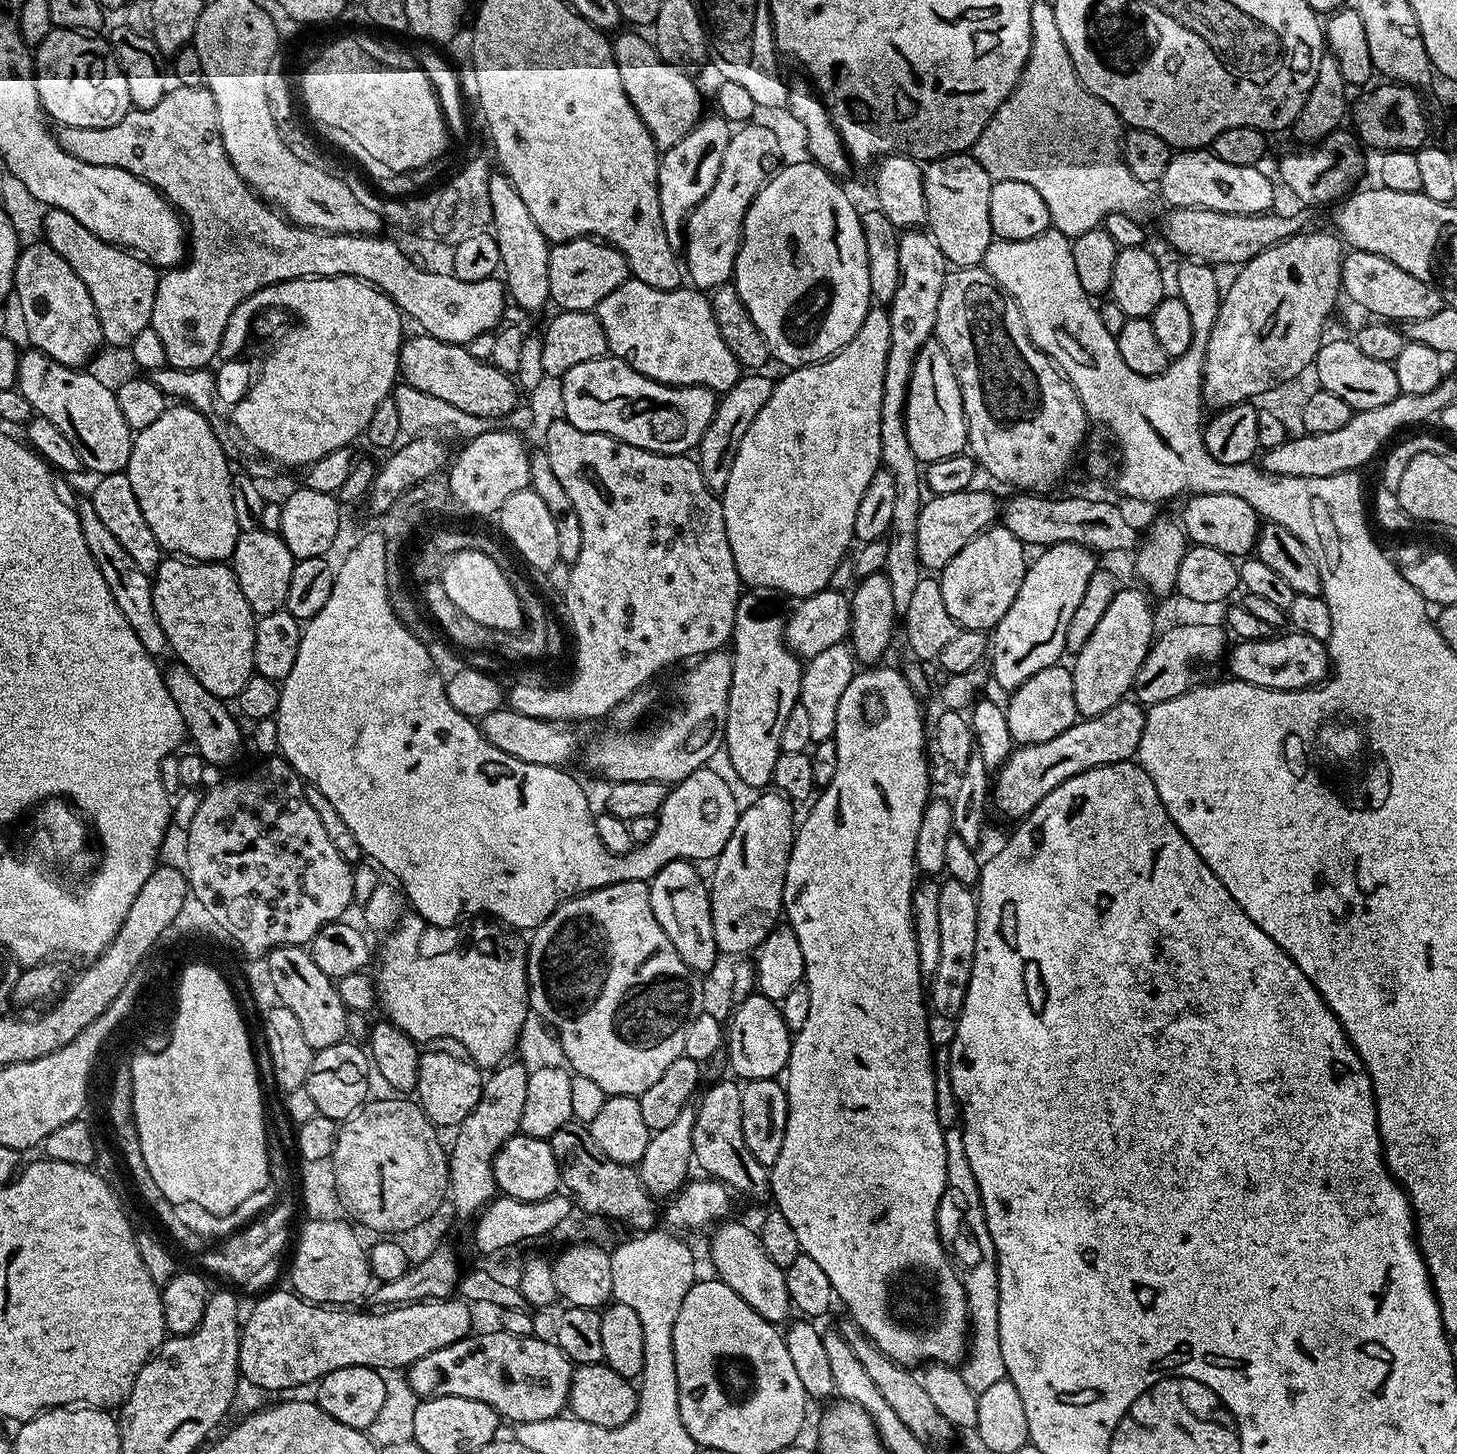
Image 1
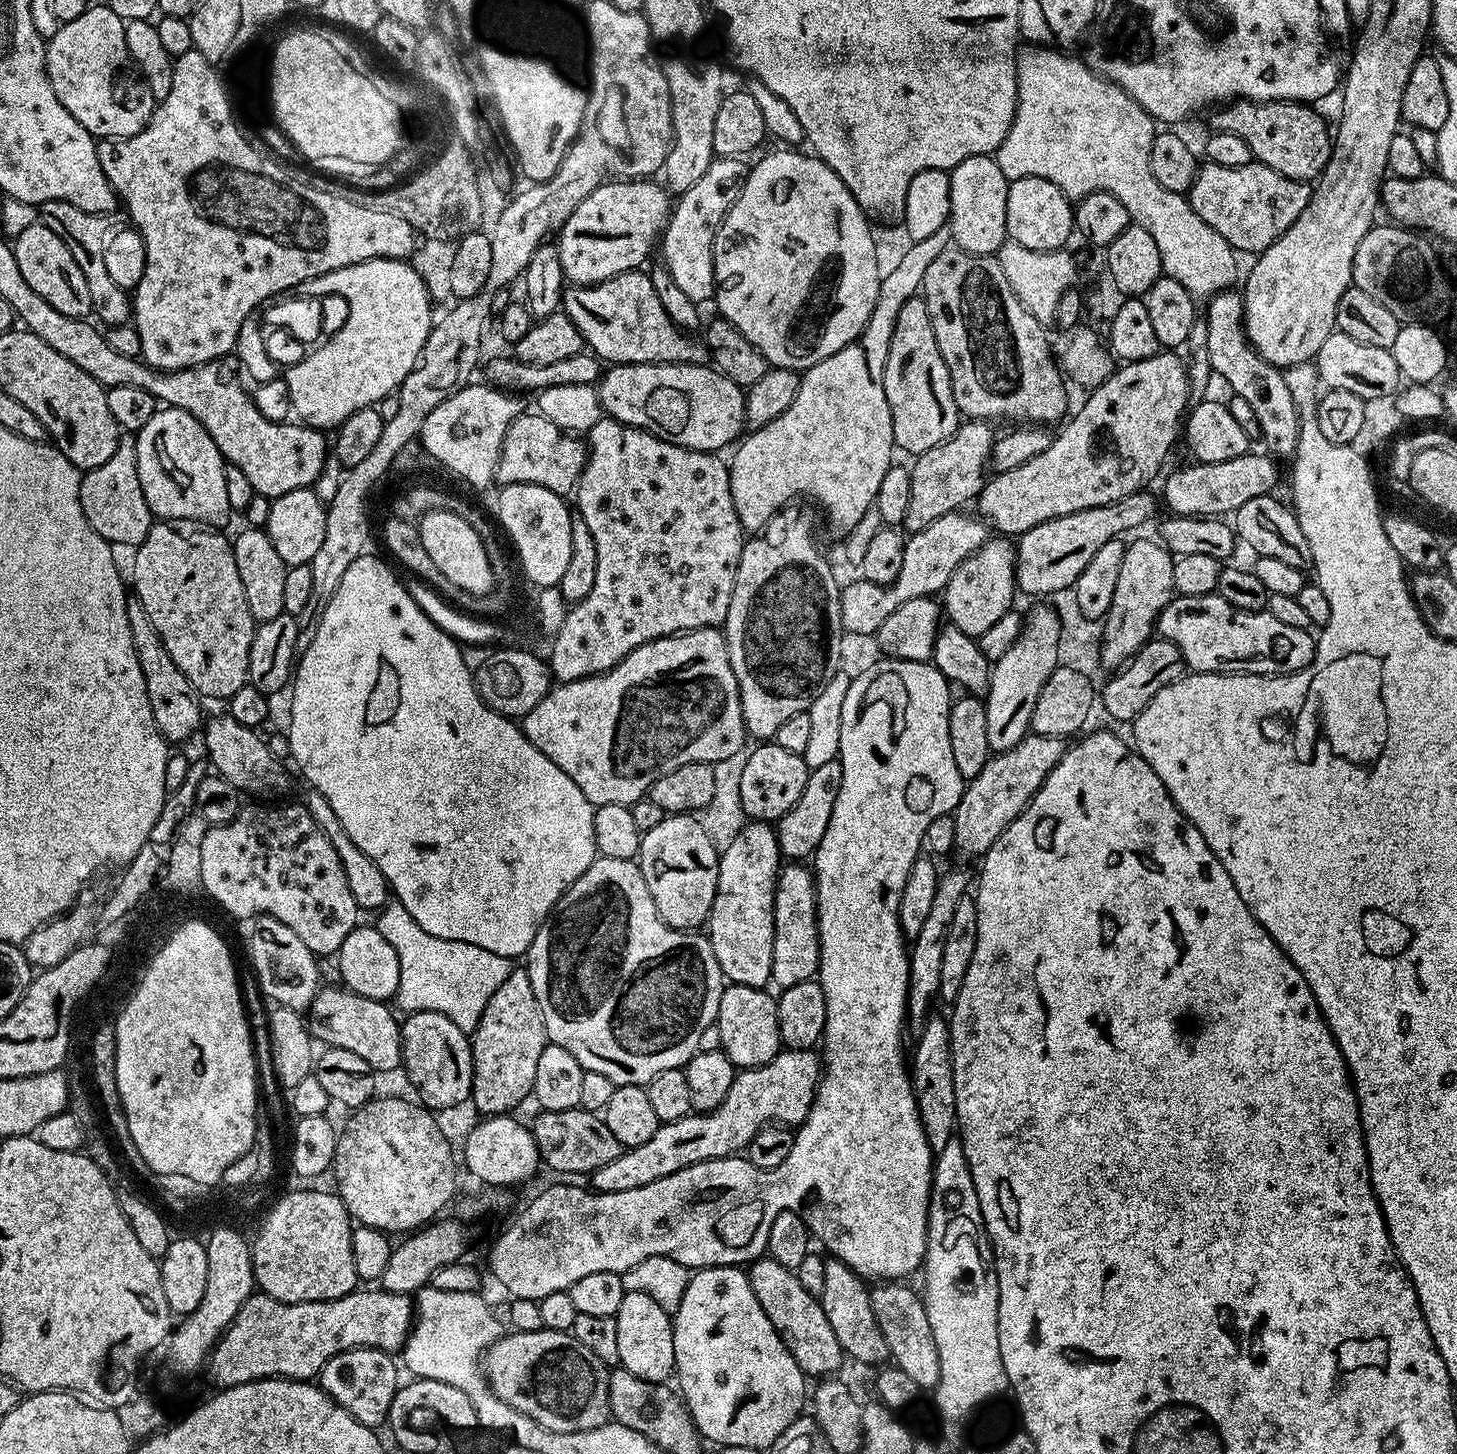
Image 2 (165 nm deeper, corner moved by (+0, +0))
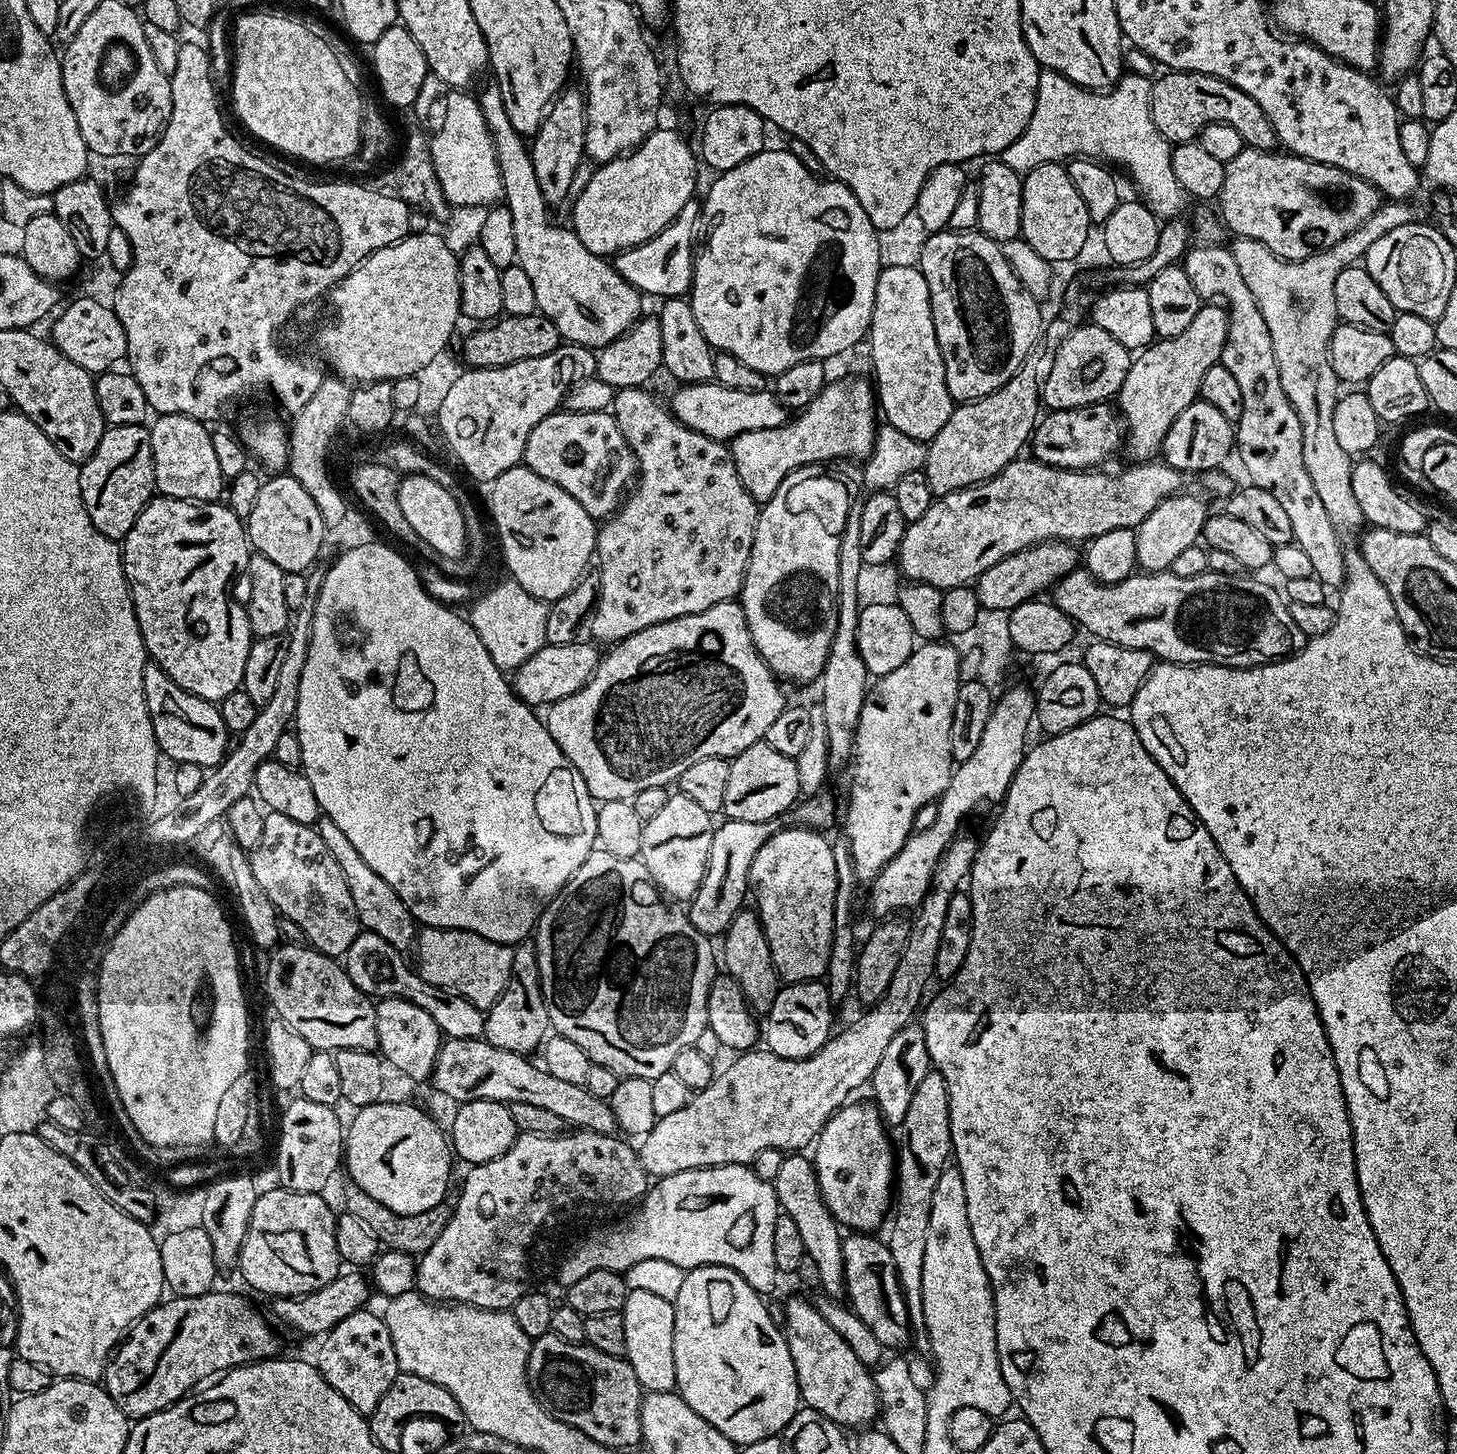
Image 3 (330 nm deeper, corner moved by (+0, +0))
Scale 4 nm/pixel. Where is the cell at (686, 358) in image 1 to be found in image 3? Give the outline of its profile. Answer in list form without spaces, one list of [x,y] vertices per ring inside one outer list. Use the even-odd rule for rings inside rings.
[[[492,78],[489,84],[483,84],[479,85],[478,99],[482,118],[492,135],[494,154],[504,183],[502,200],[510,210],[510,218],[514,218],[516,264],[526,272],[534,286],[539,315],[550,318],[567,343],[602,349],[640,320],[641,293],[630,286],[622,274],[618,274],[615,263],[598,254],[590,254],[571,227],[564,225],[563,228],[548,217],[550,205],[538,187],[529,145],[522,133],[514,130],[510,123],[500,83]]]

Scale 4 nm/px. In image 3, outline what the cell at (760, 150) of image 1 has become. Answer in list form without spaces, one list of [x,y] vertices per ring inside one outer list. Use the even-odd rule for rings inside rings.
[[[694,198],[678,210],[674,222],[662,230],[654,238],[642,242],[625,252],[617,252],[614,263],[618,274],[630,282],[636,291],[648,296],[660,296],[659,298],[684,298],[692,291],[692,261],[694,259],[694,244],[692,239],[697,239],[698,225],[702,220],[702,204]]]

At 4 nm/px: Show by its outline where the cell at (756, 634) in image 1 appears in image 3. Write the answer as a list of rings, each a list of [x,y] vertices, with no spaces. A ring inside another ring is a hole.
[[[811,467],[796,469],[780,483],[770,499],[763,501],[756,518],[750,562],[746,566],[744,585],[738,597],[738,603],[746,614],[752,645],[768,669],[781,681],[793,680],[796,684],[821,679],[838,627],[839,544],[850,501],[849,485],[843,479],[835,480],[824,472],[816,471],[820,470]]]

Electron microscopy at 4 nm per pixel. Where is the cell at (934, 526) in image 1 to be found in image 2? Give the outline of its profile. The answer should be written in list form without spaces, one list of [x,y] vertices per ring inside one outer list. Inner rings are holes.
[[[1161,350],[1150,358],[1121,363],[1106,378],[1106,382],[1091,389],[1085,396],[1088,397],[1084,405],[1076,413],[1071,413],[1072,421],[1070,416],[1063,425],[1065,428],[1058,432],[1046,450],[1042,450],[1042,454],[1030,458],[1030,462],[1022,466],[1014,466],[1014,470],[995,473],[985,483],[978,497],[979,515],[995,531],[996,528],[1000,531],[997,533],[1016,538],[1042,522],[1050,522],[1078,510],[1106,506],[1110,502],[1118,502],[1118,498],[1126,498],[1126,494],[1145,491],[1148,483],[1159,474],[1172,443],[1178,440],[1178,429],[1185,411],[1184,399],[1190,396],[1185,357],[1172,350]]]

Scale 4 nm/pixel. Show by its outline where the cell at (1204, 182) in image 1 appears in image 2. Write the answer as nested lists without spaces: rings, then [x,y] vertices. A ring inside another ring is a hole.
[[[1204,162],[1197,167],[1196,177],[1186,195],[1194,214],[1198,214],[1206,226],[1218,230],[1218,234],[1222,234],[1222,238],[1226,238],[1232,248],[1259,254],[1282,238],[1290,226],[1294,226],[1294,218],[1298,218],[1298,214],[1302,214],[1310,202],[1312,188],[1305,181],[1291,180],[1278,174],[1278,170],[1270,170],[1270,166],[1265,164],[1253,162],[1246,166],[1218,166]]]

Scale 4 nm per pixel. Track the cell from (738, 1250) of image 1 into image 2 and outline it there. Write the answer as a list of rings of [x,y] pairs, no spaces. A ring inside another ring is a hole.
[[[770,1258],[756,1260],[746,1268],[748,1281],[754,1290],[754,1298],[758,1298],[758,1306],[766,1310],[766,1318],[774,1326],[774,1330],[782,1338],[786,1350],[798,1362],[798,1366],[804,1371],[805,1377],[828,1378],[840,1368],[840,1363],[846,1360],[840,1351],[838,1337],[826,1319],[819,1299],[806,1294],[802,1282],[798,1282],[793,1269],[782,1266]]]

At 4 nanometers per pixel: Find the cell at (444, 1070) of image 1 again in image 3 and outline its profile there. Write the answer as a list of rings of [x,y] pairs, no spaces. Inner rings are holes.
[[[381,999],[376,1004],[376,1021],[380,1043],[379,1055],[391,1067],[393,1064],[402,1075],[409,1076],[412,1080],[427,1081],[436,1065],[442,1043],[442,1033],[434,1018],[430,1018],[430,1014],[422,1010],[422,1006],[414,1006],[414,1002],[409,1000]]]

